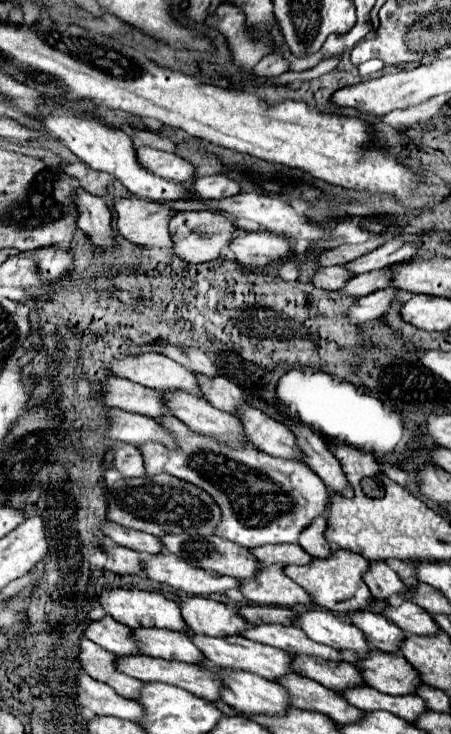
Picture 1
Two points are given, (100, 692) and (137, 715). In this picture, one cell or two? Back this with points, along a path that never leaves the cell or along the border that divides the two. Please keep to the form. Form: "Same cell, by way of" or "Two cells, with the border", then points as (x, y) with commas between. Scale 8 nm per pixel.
Same cell, by way of (135, 713)

